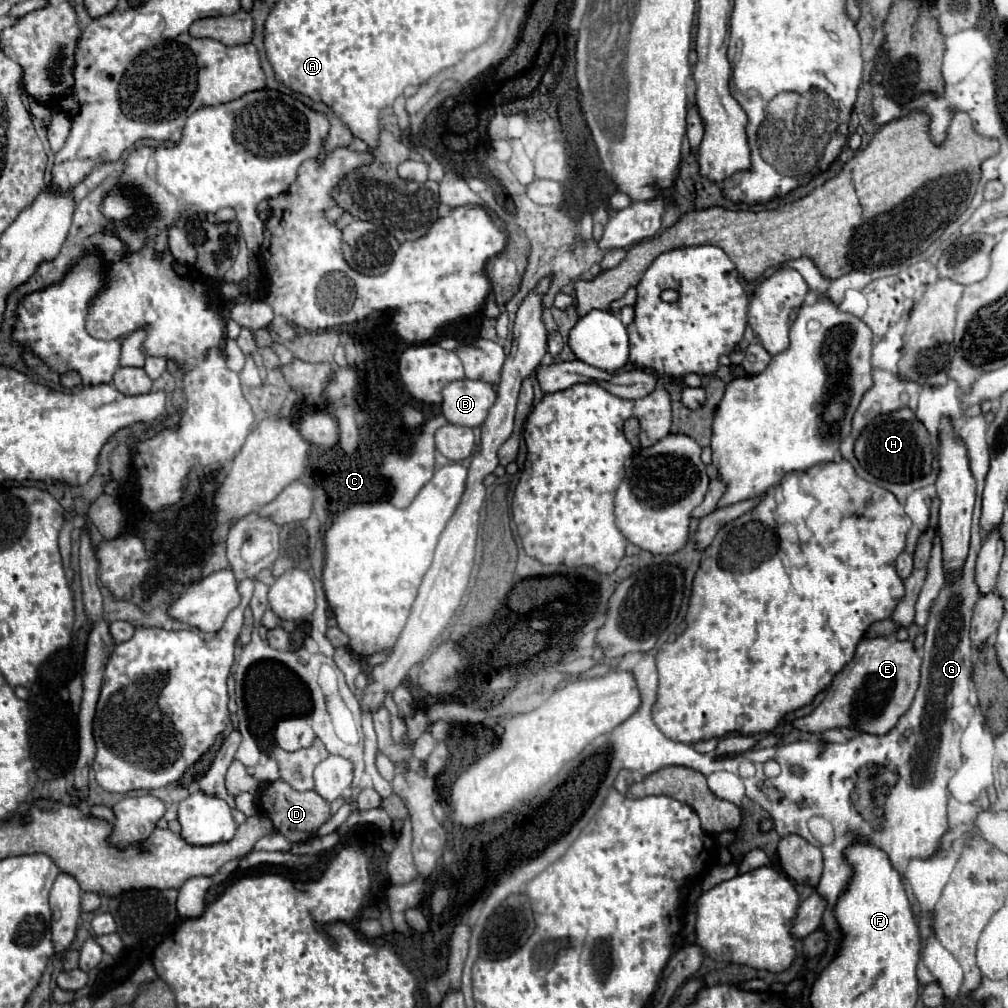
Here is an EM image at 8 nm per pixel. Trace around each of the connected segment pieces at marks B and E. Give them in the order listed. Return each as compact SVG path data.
M460 379L442 389L442 415L454 425L480 427L496 401L496 389L484 381Z
M888 637L862 639L854 659L834 677L824 701L808 715L794 719L792 725L800 731L822 733L826 729L854 729L858 735L886 735L894 729L900 717L910 709L918 683L922 659L912 641L898 641Z

